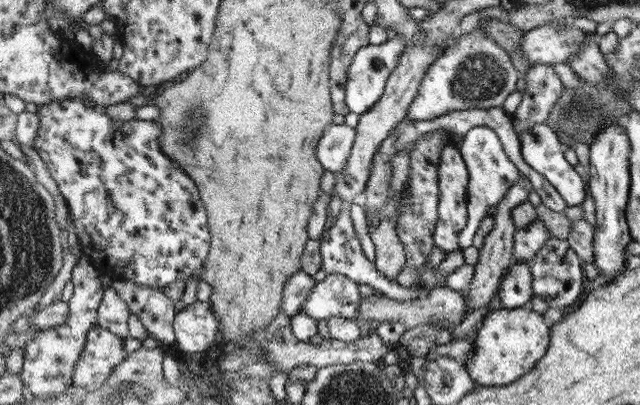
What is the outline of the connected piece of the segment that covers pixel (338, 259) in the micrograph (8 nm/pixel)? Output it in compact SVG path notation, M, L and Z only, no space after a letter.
M348 209L335 217L333 224L326 228L325 233L320 240L320 253L322 259L322 267L328 274L341 274L348 279L355 281L357 284L366 284L376 288L382 297L398 301L418 301L420 296L415 288L404 288L396 281L390 281L384 275L380 274L374 263L363 253L358 236L355 233L355 227L351 214Z

